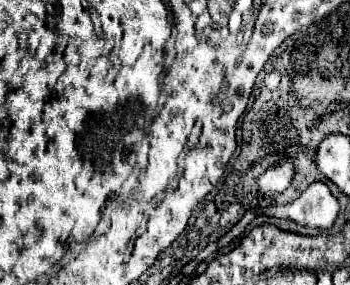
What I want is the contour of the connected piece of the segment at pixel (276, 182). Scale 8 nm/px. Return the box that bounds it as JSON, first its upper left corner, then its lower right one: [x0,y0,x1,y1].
[259,162,293,196]

